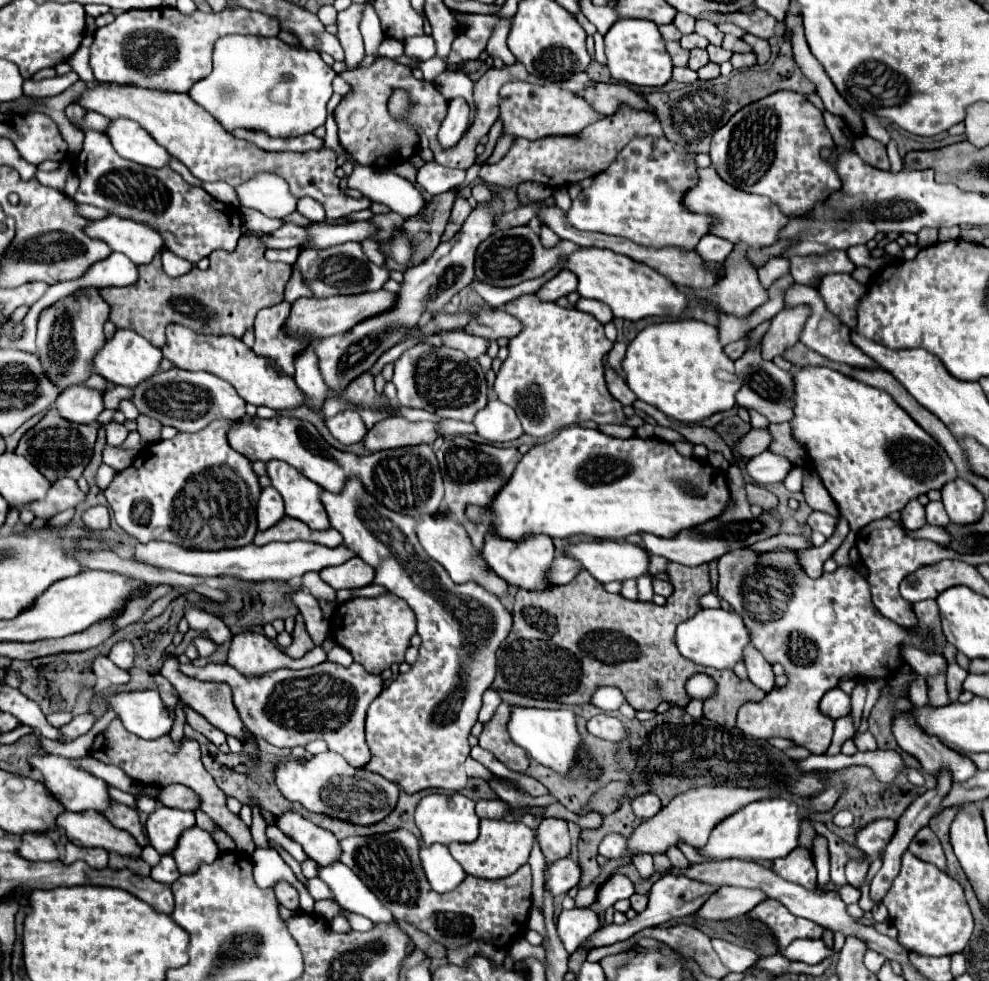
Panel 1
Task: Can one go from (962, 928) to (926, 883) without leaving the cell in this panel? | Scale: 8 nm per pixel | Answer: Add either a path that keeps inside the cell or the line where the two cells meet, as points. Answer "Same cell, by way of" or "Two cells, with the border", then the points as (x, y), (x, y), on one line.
Same cell, by way of (934, 925), (912, 891)

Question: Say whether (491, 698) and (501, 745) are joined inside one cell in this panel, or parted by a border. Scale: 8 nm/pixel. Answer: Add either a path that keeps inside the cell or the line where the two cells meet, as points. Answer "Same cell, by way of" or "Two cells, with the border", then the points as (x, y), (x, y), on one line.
Two cells, with the border (483, 725), (492, 719), (492, 716), (494, 716), (494, 714), (496, 713), (498, 706), (501, 703), (503, 703)

